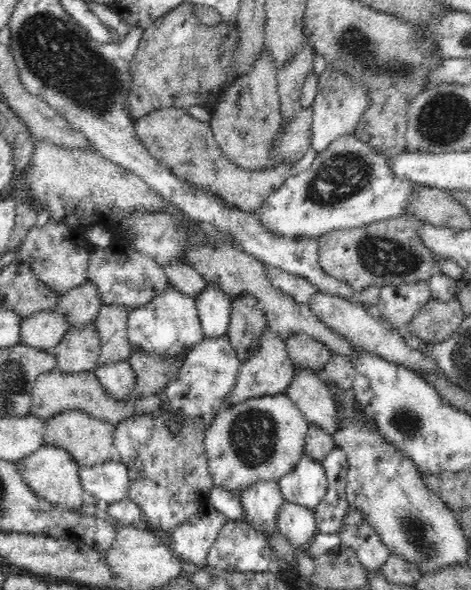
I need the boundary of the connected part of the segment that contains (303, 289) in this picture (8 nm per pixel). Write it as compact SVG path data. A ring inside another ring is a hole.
M270 265L264 267L266 267L266 277L272 282L272 285L300 304L308 304L310 299L320 292L303 276L290 274Z

